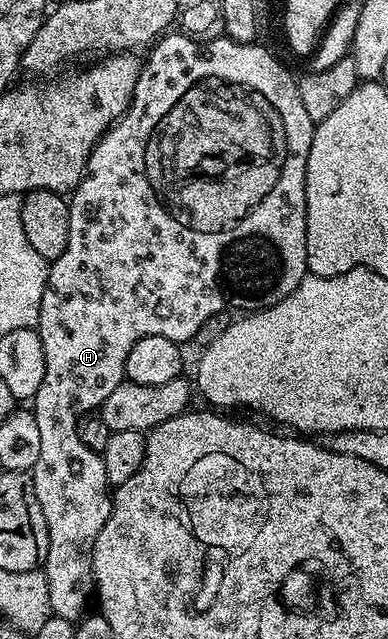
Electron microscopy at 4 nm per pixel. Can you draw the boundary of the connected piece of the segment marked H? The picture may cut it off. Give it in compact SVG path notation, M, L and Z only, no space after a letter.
M167 33L162 36L150 48L151 56L146 60L142 60L139 69L139 80L133 89L133 97L131 98L131 105L127 112L120 117L115 123L111 124L111 130L105 132L101 137L101 141L95 147L93 153L87 159L87 170L83 179L75 186L74 191L69 195L69 241L65 245L65 253L61 253L61 257L57 257L49 267L47 272L47 284L45 285L45 293L41 297L41 313L39 314L39 325L37 332L40 337L41 347L44 349L45 373L41 380L40 388L37 389L33 398L33 410L37 417L37 430L41 433L41 454L37 457L37 465L31 468L29 474L35 492L37 493L37 501L41 505L41 513L45 513L45 525L49 533L49 549L42 556L41 569L45 573L45 577L49 581L49 605L51 606L51 613L53 615L60 615L72 621L79 621L84 618L85 612L88 610L87 602L92 602L93 592L95 591L95 570L91 562L93 561L93 545L97 541L97 533L101 533L101 529L105 529L105 521L111 512L112 496L109 494L109 484L105 477L105 465L103 464L103 457L100 452L93 450L89 445L85 445L85 441L81 441L79 436L79 420L82 416L94 412L96 409L103 406L105 397L109 397L109 393L113 393L113 389L117 389L117 385L125 382L123 374L123 366L129 357L129 349L133 349L133 345L137 341L141 341L141 337L149 337L150 335L164 335L169 337L169 341L178 343L180 345L186 344L186 339L191 339L207 322L210 321L214 315L219 315L227 306L244 307L243 311L247 313L261 312L262 309L277 305L279 301L285 300L289 297L298 283L305 278L309 272L307 270L307 210L305 209L305 173L307 172L307 162L309 161L309 145L313 145L313 133L315 132L315 123L309 117L309 113L305 113L305 105L301 105L301 93L299 92L299 85L296 76L290 75L287 72L285 64L279 60L278 54L271 54L267 51L266 46L260 45L258 42L253 43L239 43L236 39L222 38L214 39L211 43L198 43L189 38L188 35L182 33Z

